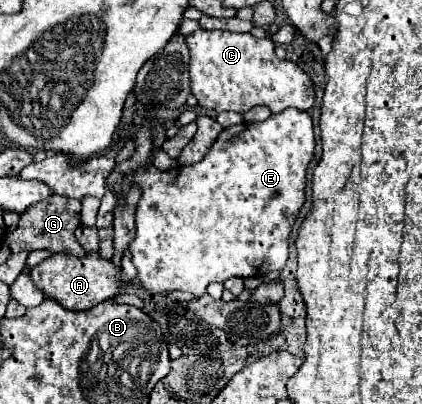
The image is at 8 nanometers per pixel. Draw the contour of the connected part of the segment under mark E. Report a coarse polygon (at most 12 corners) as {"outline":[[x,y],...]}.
{"outline":[[312,119],[234,125],[146,165],[130,243],[152,293],[282,271]]}

